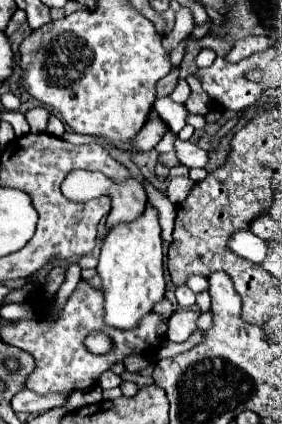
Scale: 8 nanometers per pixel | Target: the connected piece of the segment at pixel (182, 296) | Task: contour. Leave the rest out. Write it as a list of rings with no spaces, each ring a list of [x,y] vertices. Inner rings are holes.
[[[181,285],[181,287],[177,287],[177,291],[175,291],[175,295],[177,295],[177,301],[179,301],[179,305],[181,307],[191,307],[193,303],[195,303],[195,293],[187,287],[187,285]]]

